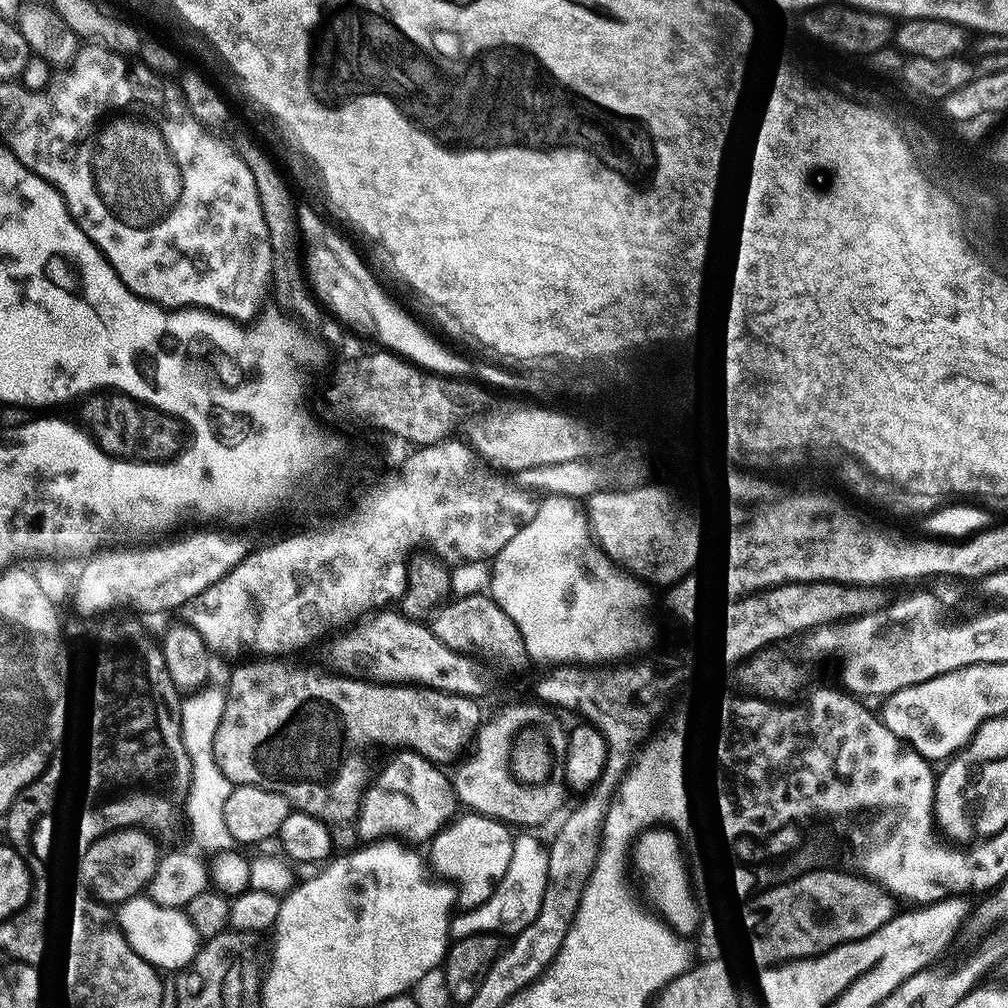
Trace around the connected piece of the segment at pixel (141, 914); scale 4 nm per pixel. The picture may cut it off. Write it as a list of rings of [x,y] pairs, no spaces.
[[[141,894],[119,905],[118,919],[129,946],[157,970],[183,970],[200,952],[200,929],[183,907],[171,908]]]

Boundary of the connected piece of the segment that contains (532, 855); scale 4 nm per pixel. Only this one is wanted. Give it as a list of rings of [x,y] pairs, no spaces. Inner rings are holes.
[[[520,834],[514,839],[514,854],[510,854],[510,866],[506,874],[495,881],[490,898],[476,908],[460,910],[450,921],[450,932],[453,937],[473,936],[479,932],[497,934],[515,934],[534,922],[542,906],[542,894],[548,881],[548,848],[536,837],[536,834]]]

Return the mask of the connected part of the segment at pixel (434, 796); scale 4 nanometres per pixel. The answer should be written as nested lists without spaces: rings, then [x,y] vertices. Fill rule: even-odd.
[[[396,750],[388,765],[377,771],[375,780],[364,792],[355,819],[355,835],[360,835],[364,842],[385,838],[399,838],[404,842],[431,841],[458,812],[458,801],[449,777],[439,770],[432,760],[417,752]]]

